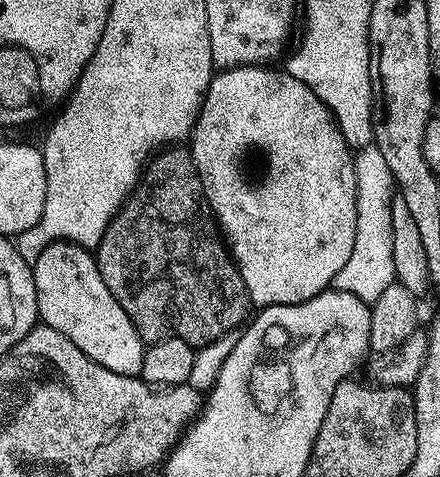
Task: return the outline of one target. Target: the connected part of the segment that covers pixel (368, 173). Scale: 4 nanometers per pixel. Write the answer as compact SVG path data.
M376 144L367 145L361 149L355 150L352 162L354 163L354 179L356 180L356 206L358 207L358 227L354 235L354 251L350 251L350 259L346 259L346 264L343 265L339 276L346 279L347 277L388 277L384 279L395 278L394 271L394 235L390 231L390 211L392 210L392 199L394 190L396 189L396 180L394 175L390 175L390 166L386 164L386 158L383 157L382 151L378 151Z

